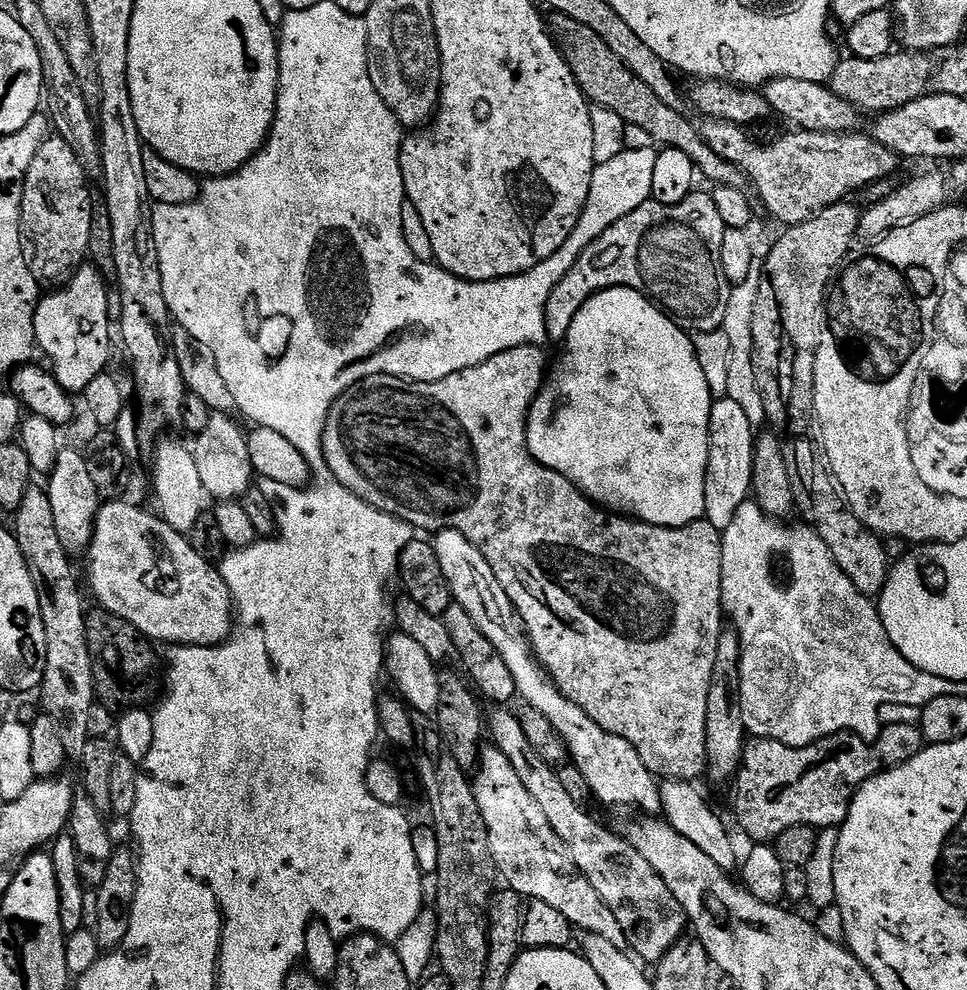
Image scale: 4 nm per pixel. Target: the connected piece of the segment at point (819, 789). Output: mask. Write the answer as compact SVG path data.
M915 724L884 728L871 743L850 732L839 732L801 748L791 748L777 740L749 739L744 745L744 757L734 781L736 820L744 827L745 834L752 842L775 841L776 837L782 834L782 830L790 830L790 826L799 824L817 830L836 828L843 824L854 794L869 778L878 772L906 763L923 752L925 747L924 735Z

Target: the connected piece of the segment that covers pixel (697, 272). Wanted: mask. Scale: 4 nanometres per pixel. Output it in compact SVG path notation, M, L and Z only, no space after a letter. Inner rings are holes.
M693 191L691 196L677 204L660 204L651 199L647 204L638 206L638 210L626 214L626 218L614 222L614 226L610 226L610 230L602 234L602 238L586 246L586 250L564 275L562 282L558 282L554 290L550 290L550 298L546 302L546 334L549 341L563 342L578 310L586 306L591 296L607 288L638 290L663 308L689 334L723 329L726 306L730 306L730 294L734 287L726 278L726 270L722 270L725 226L722 214L718 214L718 206L714 206L711 195L707 191L700 191Z

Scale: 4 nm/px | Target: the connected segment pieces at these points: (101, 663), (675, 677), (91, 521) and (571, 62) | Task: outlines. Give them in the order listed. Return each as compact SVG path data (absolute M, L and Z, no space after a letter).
M96 606L87 613L88 649L92 663L92 677L97 697L108 704L124 703L124 706L140 706L156 692L156 656L152 653L153 645L130 622L110 614L105 608Z
M523 344L510 350L502 350L502 354L494 354L494 358L490 358L478 366L470 366L466 370L455 372L446 378L435 380L434 382L418 382L417 380L407 380L406 378L387 376L386 374L378 374L377 376L366 378L362 382L355 384L354 387L349 388L347 392L341 394L334 402L324 427L324 457L336 481L358 498L365 500L370 506L404 520L407 524L412 525L413 529L420 530L420 528L425 528L429 534L435 534L444 528L458 530L462 534L466 534L466 538L480 551L482 558L486 558L486 562L490 562L498 582L502 582L502 590L506 590L510 602L516 607L516 612L520 615L521 622L524 623L524 630L528 633L528 639L537 661L542 667L547 669L552 679L555 680L558 691L566 698L570 698L570 702L582 706L582 710L586 710L586 714L590 718L594 718L594 722L598 722L598 726L602 726L602 730L606 730L610 734L618 734L618 738L626 738L626 742L630 742L634 746L634 750L638 750L638 758L642 758L642 762L646 762L646 766L651 770L653 776L663 778L664 780L699 781L699 776L703 777L708 767L708 759L706 758L706 697L710 695L710 674L714 670L714 657L718 654L718 638L726 627L726 617L724 607L722 606L721 533L714 526L710 526L705 519L695 520L692 524L687 524L681 528L663 528L662 526L646 524L644 521L635 518L613 514L589 500L580 489L575 488L562 474L542 466L532 457L528 449L528 409L532 407L540 389L544 387L544 381L550 372L548 356L544 351L545 349L539 344Z
M68 446L61 447L52 471L47 473L46 480L48 480L46 491L50 498L50 510L54 510L54 526L58 530L58 538L62 538L62 546L69 554L87 553L96 525L96 513L100 511L102 501L94 481L90 479L83 451L75 452Z
M552 12L547 17L546 27L556 44L556 49L564 55L564 61L570 66L578 86L584 91L589 101L595 102L606 110L614 110L618 118L622 118L627 126L636 126L644 130L652 139L653 145L682 150L686 158L690 158L696 164L696 171L701 177L709 180L709 185L734 186L747 189L749 180L736 165L732 165L724 158L720 158L706 144L701 136L701 129L687 120L688 116L683 112L675 112L654 94L650 87L635 76L631 70L590 30L590 26L582 26L582 22L574 22L561 12Z

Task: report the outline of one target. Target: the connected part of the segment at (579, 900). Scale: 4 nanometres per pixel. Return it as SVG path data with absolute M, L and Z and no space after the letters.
M495 746L481 747L472 789L490 834L490 854L496 863L499 879L521 898L554 906L554 910L559 910L570 921L573 929L580 931L581 928L581 933L601 936L613 946L627 949L628 939L618 918L614 918L598 890L594 890L594 886L590 886L576 869L562 838L558 838L546 814L542 814L542 806L530 798L530 790L522 786L522 778L518 778L514 766L510 766L510 758L506 758L502 750Z

